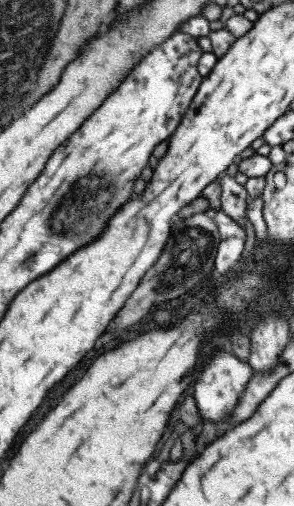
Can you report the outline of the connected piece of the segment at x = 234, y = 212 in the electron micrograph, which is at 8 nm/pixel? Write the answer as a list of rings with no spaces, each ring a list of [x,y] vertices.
[[[224,172],[217,180],[220,185],[220,210],[243,228],[243,223],[245,223],[243,216],[246,215],[246,205],[249,201],[245,188]]]

